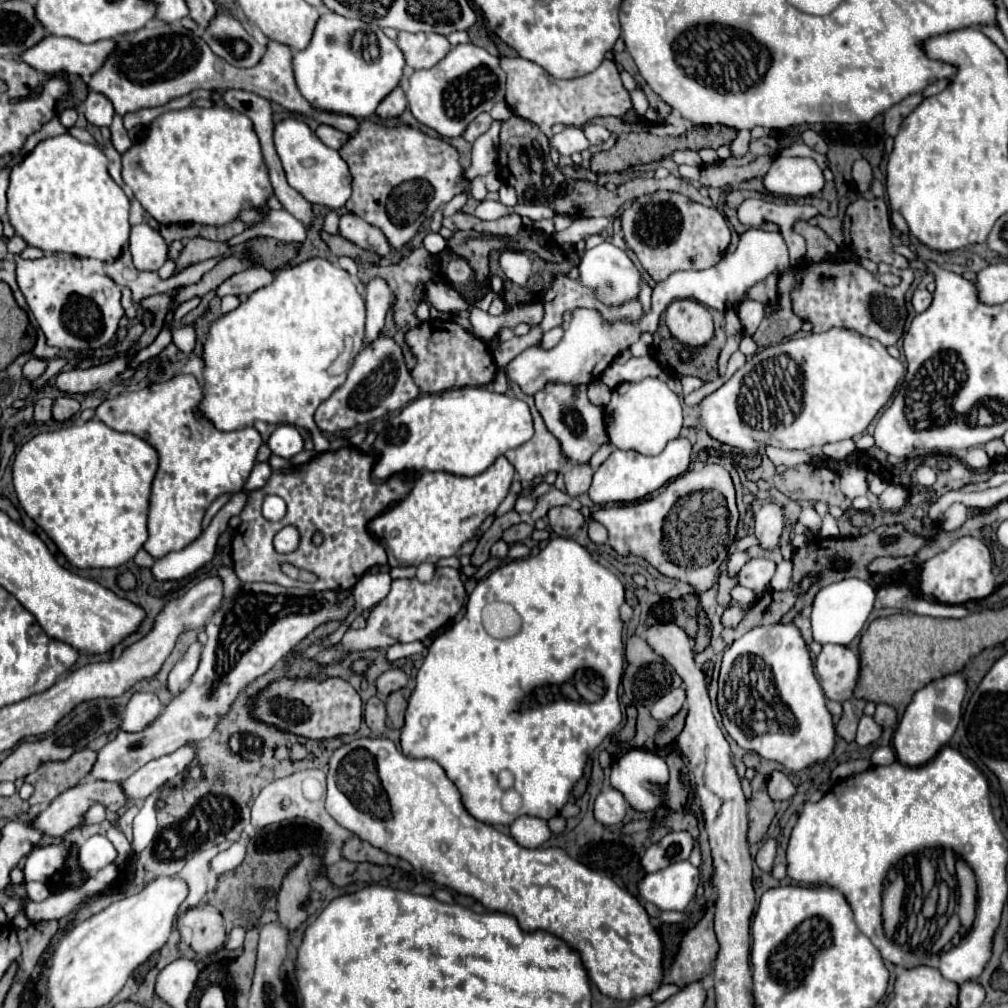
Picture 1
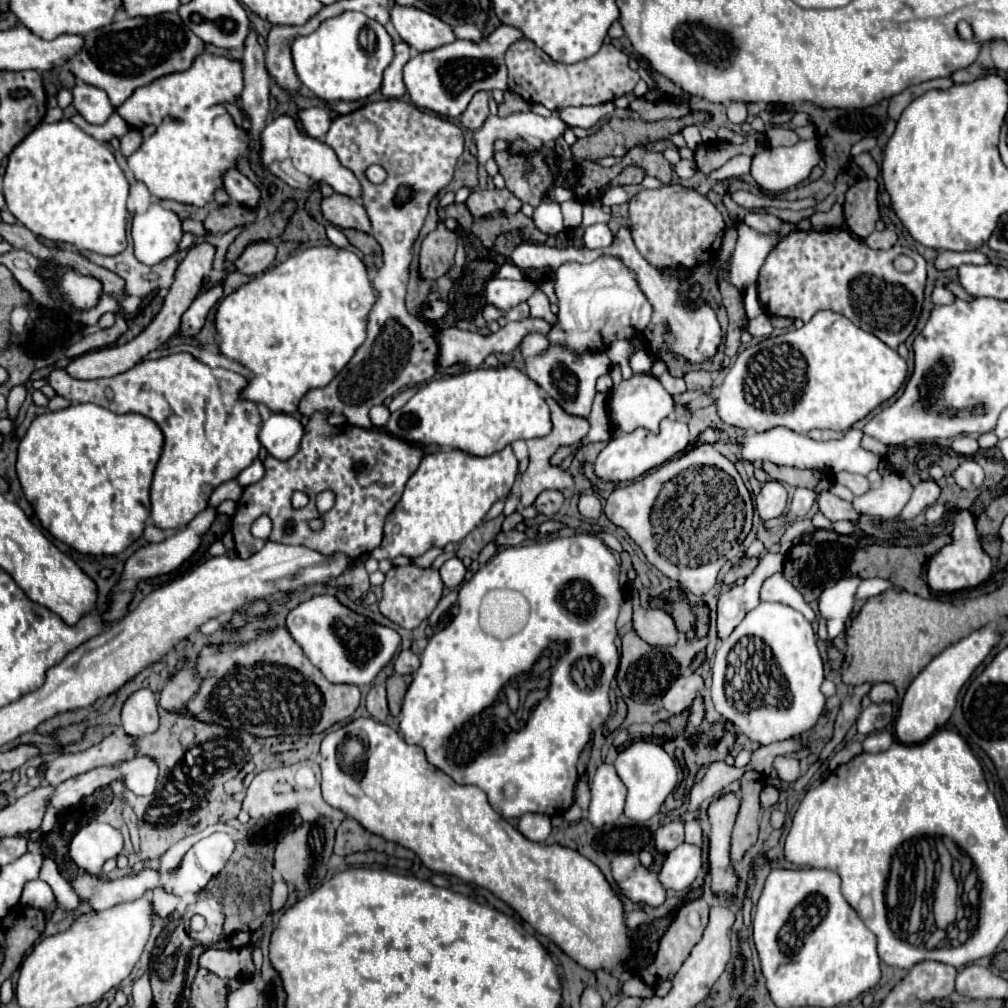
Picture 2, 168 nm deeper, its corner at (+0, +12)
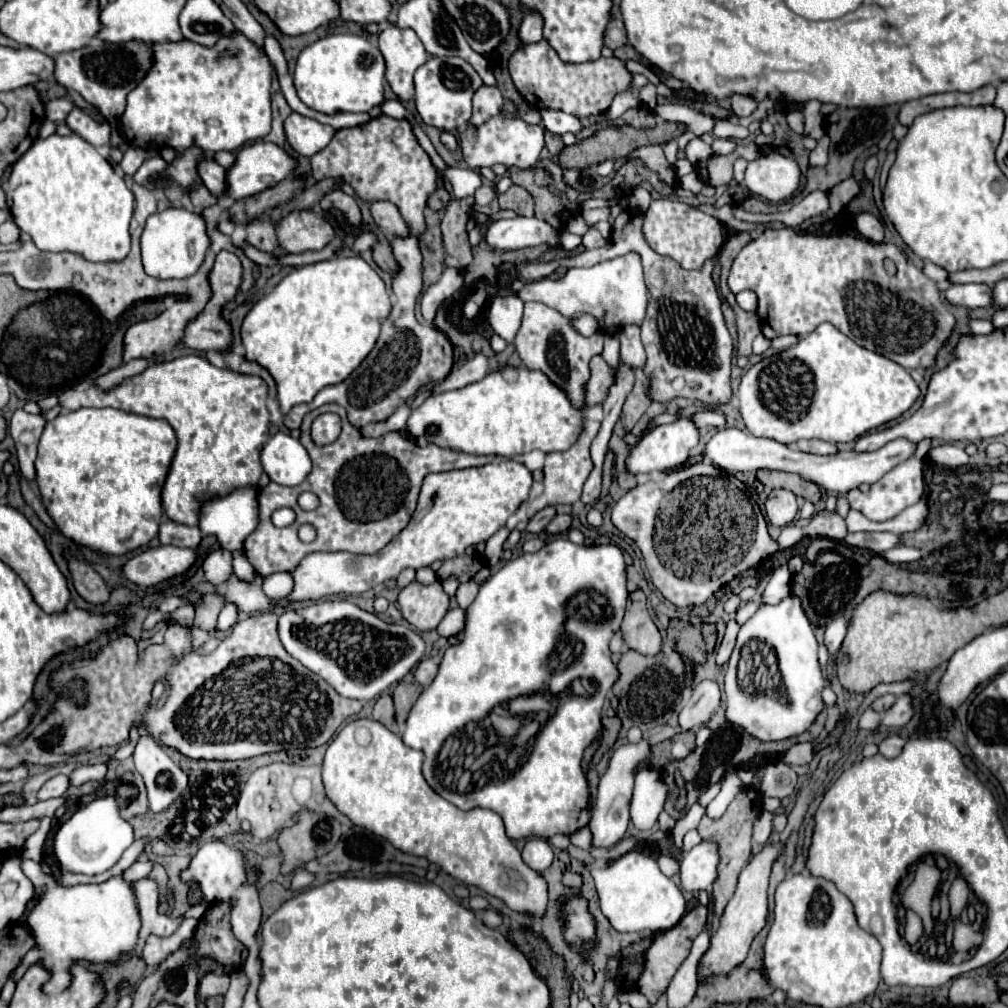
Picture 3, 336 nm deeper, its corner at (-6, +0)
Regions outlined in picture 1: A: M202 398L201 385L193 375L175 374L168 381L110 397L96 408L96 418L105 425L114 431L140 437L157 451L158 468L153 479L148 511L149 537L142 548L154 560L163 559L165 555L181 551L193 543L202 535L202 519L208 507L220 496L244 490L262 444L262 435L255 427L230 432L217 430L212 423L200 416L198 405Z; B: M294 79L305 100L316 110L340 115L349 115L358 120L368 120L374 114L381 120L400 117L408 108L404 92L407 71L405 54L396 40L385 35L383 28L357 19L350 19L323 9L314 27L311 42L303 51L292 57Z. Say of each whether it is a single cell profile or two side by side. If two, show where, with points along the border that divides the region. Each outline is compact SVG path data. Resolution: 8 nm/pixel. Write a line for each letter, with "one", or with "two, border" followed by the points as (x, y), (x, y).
A: one
B: two, border (402, 86), (397, 86), (376, 107), (375, 113)

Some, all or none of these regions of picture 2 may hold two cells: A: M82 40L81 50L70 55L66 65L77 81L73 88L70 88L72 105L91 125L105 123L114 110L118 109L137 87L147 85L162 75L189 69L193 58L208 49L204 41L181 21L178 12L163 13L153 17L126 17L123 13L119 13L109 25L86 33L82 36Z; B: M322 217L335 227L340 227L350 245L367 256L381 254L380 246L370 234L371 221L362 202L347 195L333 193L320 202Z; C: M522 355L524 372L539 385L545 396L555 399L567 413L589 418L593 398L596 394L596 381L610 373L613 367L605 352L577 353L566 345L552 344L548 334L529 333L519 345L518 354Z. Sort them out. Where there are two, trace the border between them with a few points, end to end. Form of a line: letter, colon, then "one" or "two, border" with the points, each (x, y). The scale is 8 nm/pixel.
A: two, border (77, 81), (100, 88), (114, 109)
B: two, border (343, 230), (350, 227), (369, 233)
C: one

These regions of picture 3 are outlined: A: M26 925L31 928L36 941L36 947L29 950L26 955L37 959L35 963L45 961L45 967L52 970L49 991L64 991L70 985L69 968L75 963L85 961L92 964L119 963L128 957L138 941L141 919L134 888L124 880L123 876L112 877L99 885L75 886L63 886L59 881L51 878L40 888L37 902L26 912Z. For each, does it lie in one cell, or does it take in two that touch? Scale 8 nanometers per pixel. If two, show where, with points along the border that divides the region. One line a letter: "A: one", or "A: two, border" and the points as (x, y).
A: one

